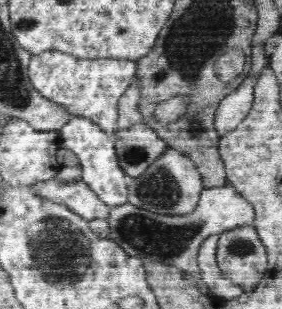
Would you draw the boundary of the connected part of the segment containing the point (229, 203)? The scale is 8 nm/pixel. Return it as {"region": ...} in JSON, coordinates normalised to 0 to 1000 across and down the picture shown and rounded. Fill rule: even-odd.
{"region":[[[801,592],[784,605],[723,612],[706,638],[695,676],[649,696],[557,693],[496,676],[457,657],[394,673],[383,773],[418,786],[436,809],[479,832],[535,848],[571,848],[635,864],[660,883],[660,900],[691,906],[713,945],[741,948],[734,919],[713,909],[699,822],[706,799],[748,761],[784,757],[837,741],[840,731],[904,735],[901,670],[823,602]]]}

